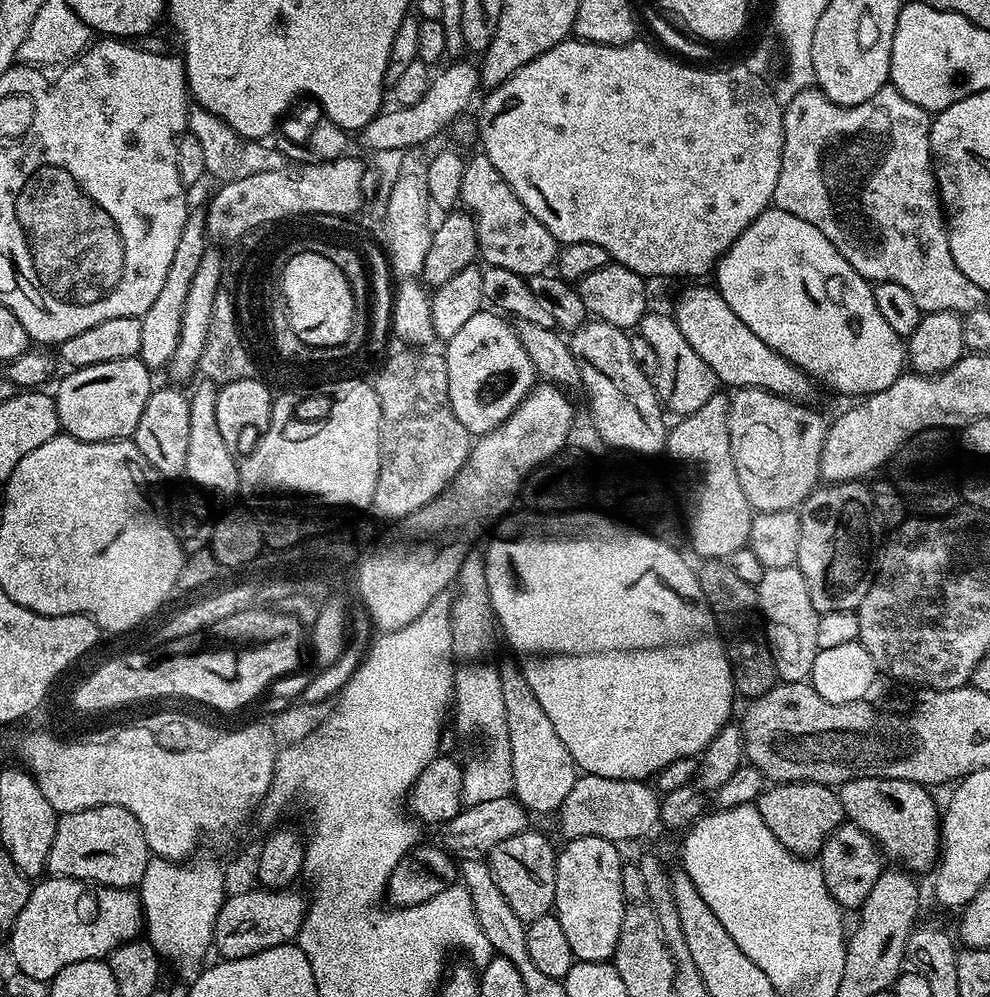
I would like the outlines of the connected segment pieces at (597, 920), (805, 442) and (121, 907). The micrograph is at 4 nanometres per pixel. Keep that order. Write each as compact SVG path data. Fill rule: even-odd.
M578 836L556 853L556 902L554 915L562 922L562 931L570 941L576 960L611 961L622 934L624 864L615 843L597 836Z
M741 388L731 397L731 402L730 450L738 470L738 482L742 482L742 490L746 490L750 506L756 512L790 512L799 509L821 479L820 459L824 449L824 435L828 432L826 420L814 409L807 408L807 403L790 400L787 396L779 396L764 388Z
M49 875L47 878L41 879L35 885L30 894L30 898L26 902L26 906L22 906L22 914L18 914L18 918L12 924L10 935L12 935L12 960L15 971L22 974L30 974L30 978L38 978L39 980L52 981L58 974L58 970L62 970L66 966L70 966L74 962L86 962L87 960L104 960L119 944L125 944L127 940L137 939L141 935L142 925L144 924L144 910L140 906L139 895L130 888L107 888L105 884L90 884L87 880L75 880L69 876Z

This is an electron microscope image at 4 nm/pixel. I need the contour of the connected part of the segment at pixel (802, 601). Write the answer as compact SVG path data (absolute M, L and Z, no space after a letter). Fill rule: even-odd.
M795 564L765 568L762 582L756 585L756 597L760 603L760 614L764 618L764 631L774 658L777 677L785 684L798 684L807 681L814 670L814 658L820 651L818 646L820 613L814 610L814 602L810 598L810 586L806 586L806 578L802 574L802 570Z

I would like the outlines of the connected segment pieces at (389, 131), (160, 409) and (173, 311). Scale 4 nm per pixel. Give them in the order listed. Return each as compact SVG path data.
M460 58L452 62L449 68L441 67L441 72L433 75L426 94L422 94L422 102L414 102L414 106L409 108L393 107L393 112L380 111L359 133L358 139L373 153L386 150L402 152L406 148L427 145L427 140L434 139L451 120L459 121L467 113L464 111L475 98L476 91L481 91L479 67L466 61Z
M153 387L150 398L146 398L142 418L138 418L138 426L130 439L138 446L142 458L157 477L165 476L168 480L181 479L186 470L186 450L190 443L188 396L176 388Z
M193 203L188 209L188 217L182 226L182 238L178 238L178 246L174 249L174 259L170 262L166 282L162 282L162 290L158 290L158 298L154 298L150 310L146 310L146 314L140 317L142 346L138 358L149 370L167 369L168 364L172 361L174 350L178 350L186 294L190 290L190 282L194 279L194 270L198 270L198 262L202 262L202 254L209 251L210 248L207 233L208 209L203 203Z

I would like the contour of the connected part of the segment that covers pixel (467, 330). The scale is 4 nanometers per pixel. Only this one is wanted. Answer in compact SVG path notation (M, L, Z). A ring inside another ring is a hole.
M482 310L474 314L474 318L462 325L462 330L454 334L454 338L446 341L446 351L443 353L446 369L449 370L449 398L450 406L454 414L462 422L462 426L471 433L473 437L479 438L493 432L514 410L518 407L529 392L532 391L538 380L538 373L526 346L522 346L520 333L515 327L511 328L503 315L492 310Z

